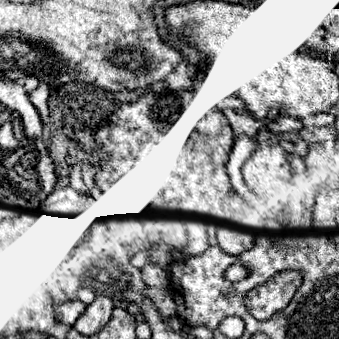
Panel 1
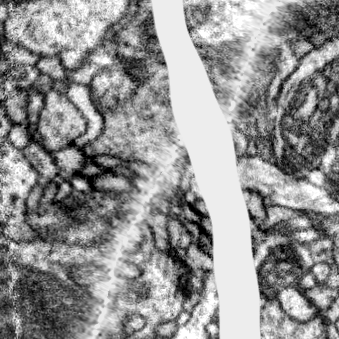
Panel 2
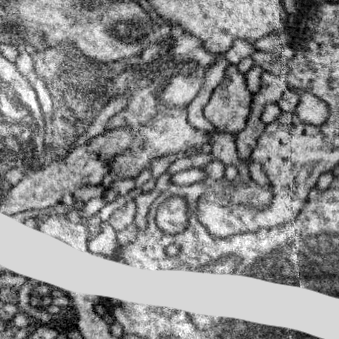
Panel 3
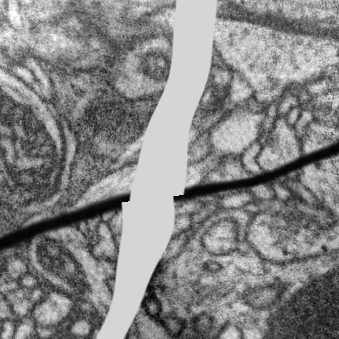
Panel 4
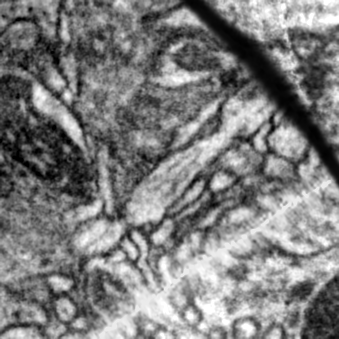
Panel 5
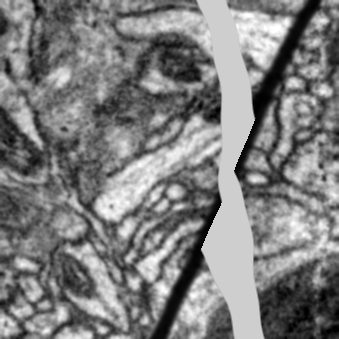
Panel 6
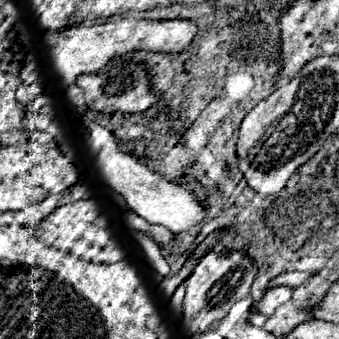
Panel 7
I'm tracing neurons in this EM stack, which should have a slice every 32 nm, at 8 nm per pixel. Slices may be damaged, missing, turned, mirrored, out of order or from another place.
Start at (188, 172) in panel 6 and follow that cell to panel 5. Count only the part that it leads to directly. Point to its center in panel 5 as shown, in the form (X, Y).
(242, 161)

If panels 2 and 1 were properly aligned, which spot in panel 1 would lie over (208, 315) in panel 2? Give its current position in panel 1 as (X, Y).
(144, 314)

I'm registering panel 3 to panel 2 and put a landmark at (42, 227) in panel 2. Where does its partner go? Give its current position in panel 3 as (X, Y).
(258, 211)

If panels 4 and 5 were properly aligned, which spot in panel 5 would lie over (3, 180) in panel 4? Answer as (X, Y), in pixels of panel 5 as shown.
(41, 193)

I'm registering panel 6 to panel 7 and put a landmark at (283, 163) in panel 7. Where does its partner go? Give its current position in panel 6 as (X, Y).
(0, 155)

